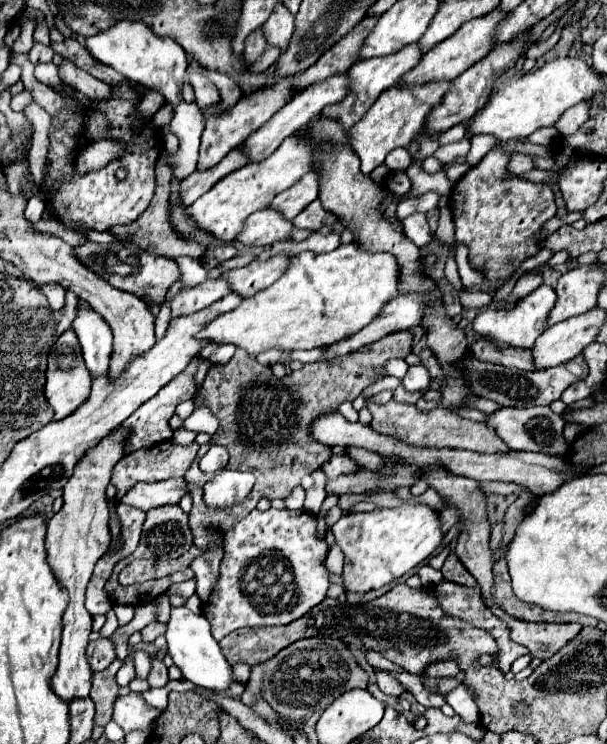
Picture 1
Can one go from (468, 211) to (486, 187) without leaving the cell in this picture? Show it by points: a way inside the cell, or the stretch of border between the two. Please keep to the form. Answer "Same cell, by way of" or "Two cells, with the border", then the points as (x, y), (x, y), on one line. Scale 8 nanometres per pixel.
Same cell, by way of (472, 185)

